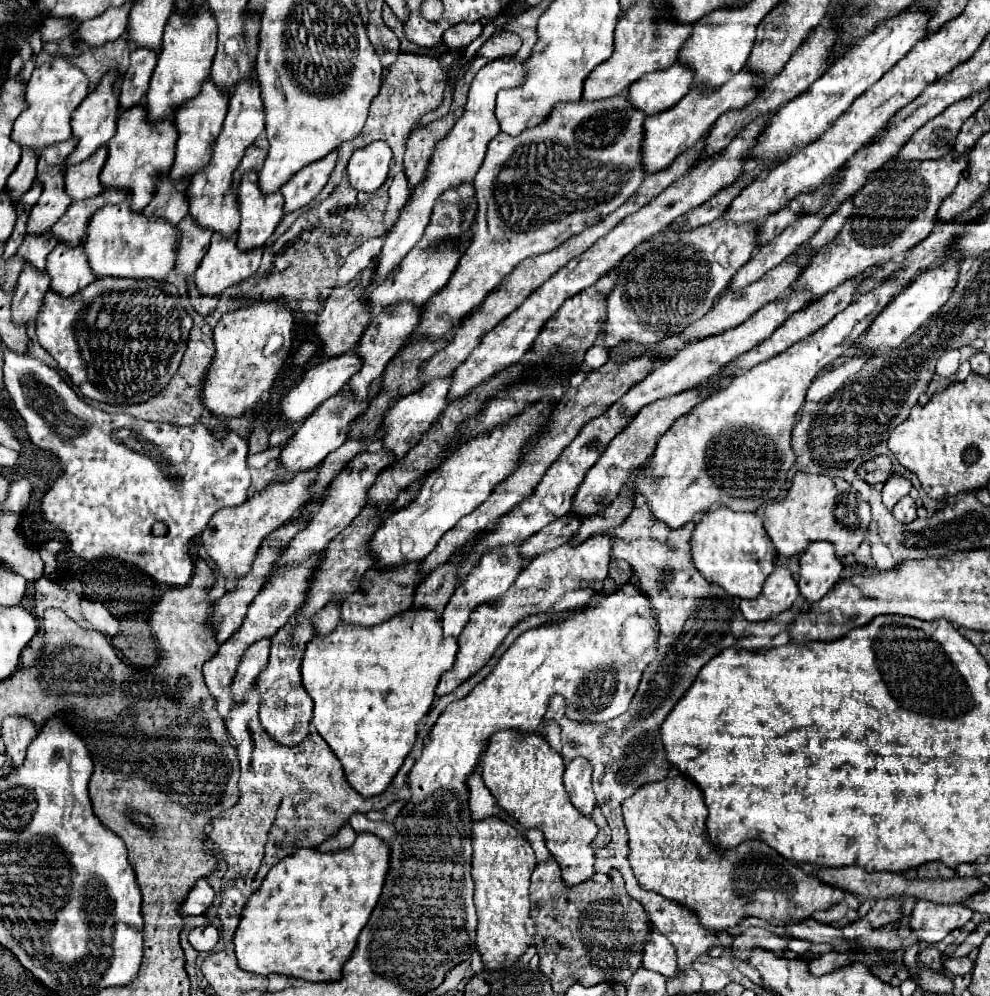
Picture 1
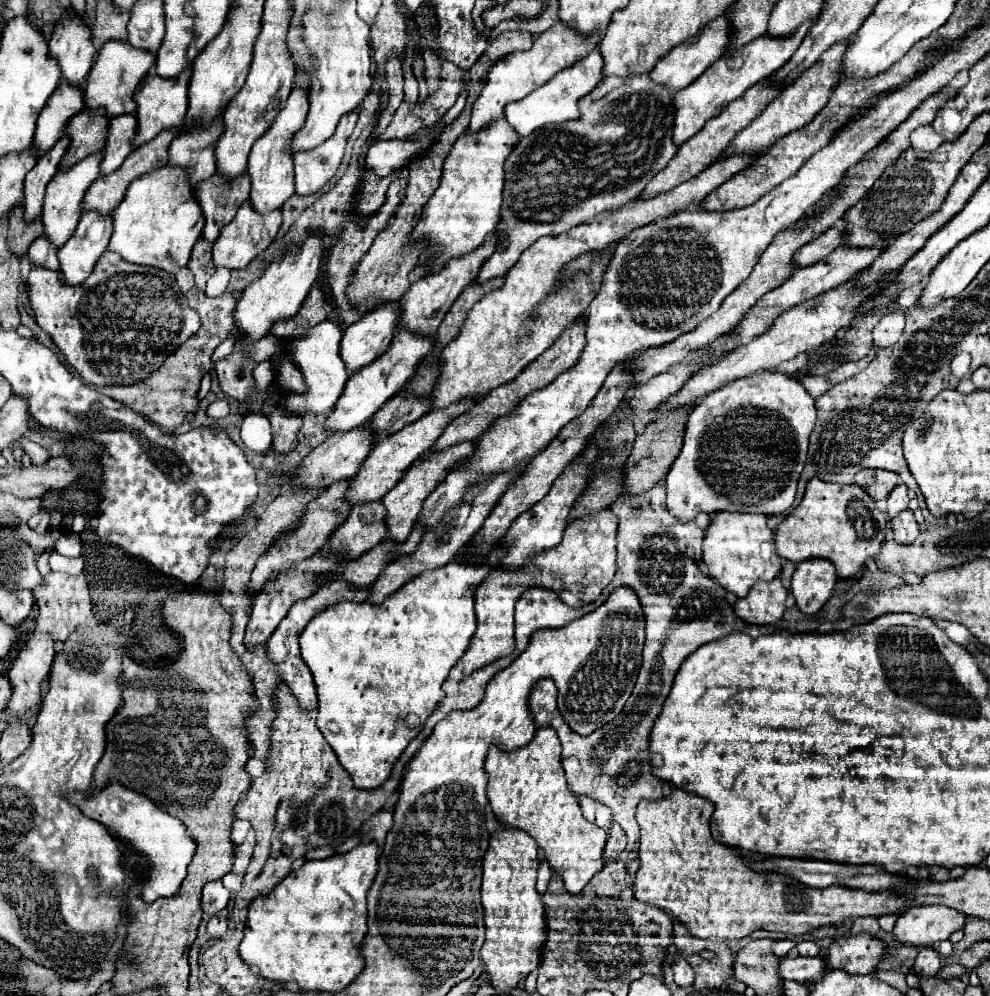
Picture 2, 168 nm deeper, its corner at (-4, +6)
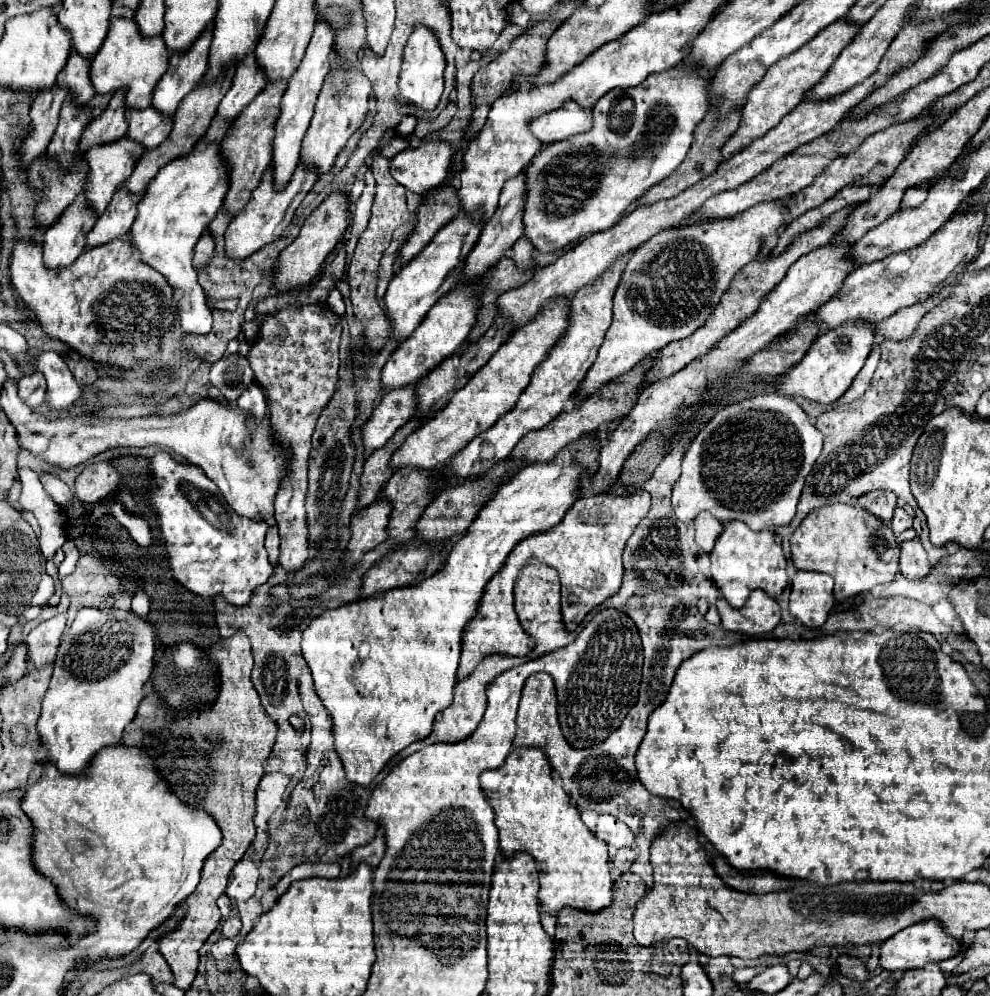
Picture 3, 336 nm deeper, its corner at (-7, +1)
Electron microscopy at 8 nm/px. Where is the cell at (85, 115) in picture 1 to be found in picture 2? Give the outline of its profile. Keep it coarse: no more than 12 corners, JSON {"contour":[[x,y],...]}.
{"contour":[[127,40],[97,54],[85,106],[135,112],[135,88],[157,54]]}

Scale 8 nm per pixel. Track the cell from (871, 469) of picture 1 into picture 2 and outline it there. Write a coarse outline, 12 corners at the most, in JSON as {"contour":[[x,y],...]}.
{"contour":[[857,472],[855,484],[883,500],[901,484],[895,472]]}

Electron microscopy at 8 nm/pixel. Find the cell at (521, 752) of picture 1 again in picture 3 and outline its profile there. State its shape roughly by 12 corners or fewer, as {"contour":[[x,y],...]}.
{"contour":[[542,749],[480,785],[504,855],[528,851],[556,915],[612,901],[608,845]]}

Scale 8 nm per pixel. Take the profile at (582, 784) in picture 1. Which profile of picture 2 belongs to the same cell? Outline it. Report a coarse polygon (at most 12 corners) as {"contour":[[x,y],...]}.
{"contour":[[579,798],[583,816],[591,824],[611,828],[613,814],[601,802]]}

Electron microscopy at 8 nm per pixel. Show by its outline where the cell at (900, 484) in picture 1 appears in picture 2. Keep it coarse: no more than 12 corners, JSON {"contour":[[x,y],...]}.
{"contour":[[897,486],[887,498],[889,518],[895,518],[909,504],[907,486]]}

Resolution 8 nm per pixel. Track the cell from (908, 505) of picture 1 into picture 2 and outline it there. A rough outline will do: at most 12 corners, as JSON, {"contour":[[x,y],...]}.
{"contour":[[911,510],[891,520],[895,542],[913,544],[919,524]]}

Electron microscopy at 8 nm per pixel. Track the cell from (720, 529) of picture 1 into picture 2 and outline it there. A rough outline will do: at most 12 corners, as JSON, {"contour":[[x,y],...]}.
{"contour":[[711,516],[709,576],[739,598],[783,564],[767,518]]}

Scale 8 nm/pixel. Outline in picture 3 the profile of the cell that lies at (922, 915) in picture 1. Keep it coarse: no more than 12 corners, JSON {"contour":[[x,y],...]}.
{"contour":[[940,921],[880,943],[880,967],[908,971],[960,953]]}

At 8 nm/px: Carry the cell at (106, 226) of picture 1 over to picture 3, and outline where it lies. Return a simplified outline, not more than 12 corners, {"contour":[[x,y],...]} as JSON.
{"contour":[[198,145],[146,187],[138,259],[182,291],[180,325],[210,333],[194,247],[226,195],[220,147]]}

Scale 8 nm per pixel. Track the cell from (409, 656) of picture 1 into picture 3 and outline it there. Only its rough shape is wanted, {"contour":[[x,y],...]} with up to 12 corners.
{"contour":[[584,435],[520,469],[418,585],[330,609],[302,655],[368,787],[452,701],[482,589],[562,521]]}

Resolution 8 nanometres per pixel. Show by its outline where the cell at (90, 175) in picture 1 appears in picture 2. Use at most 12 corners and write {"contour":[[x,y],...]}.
{"contour":[[135,114],[113,116],[103,148],[103,174],[133,152]]}

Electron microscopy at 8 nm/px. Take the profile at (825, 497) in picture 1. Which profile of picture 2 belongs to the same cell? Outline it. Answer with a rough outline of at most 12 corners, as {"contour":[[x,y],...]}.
{"contour":[[811,480],[779,524],[781,558],[829,560],[853,578],[885,542],[857,532],[879,514],[857,484]]}

